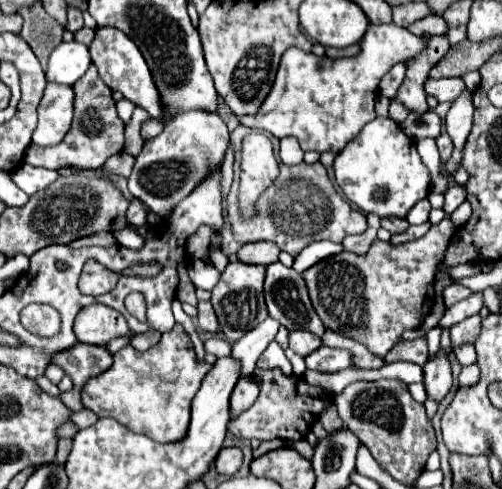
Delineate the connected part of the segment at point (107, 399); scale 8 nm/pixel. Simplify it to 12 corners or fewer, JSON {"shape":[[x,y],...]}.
{"shape":[[182,324],[116,352],[82,402],[156,442],[188,430],[210,368]]}

